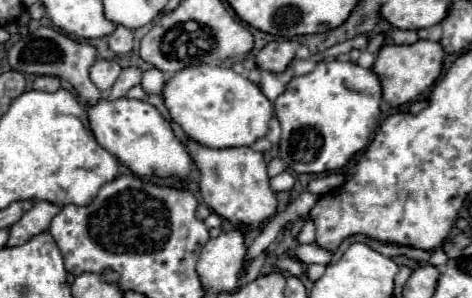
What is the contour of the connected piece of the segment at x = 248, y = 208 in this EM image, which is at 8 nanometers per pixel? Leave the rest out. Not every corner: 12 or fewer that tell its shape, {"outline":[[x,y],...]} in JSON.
{"outline":[[184,145],[200,195],[220,217],[258,227],[276,213],[252,147]]}

